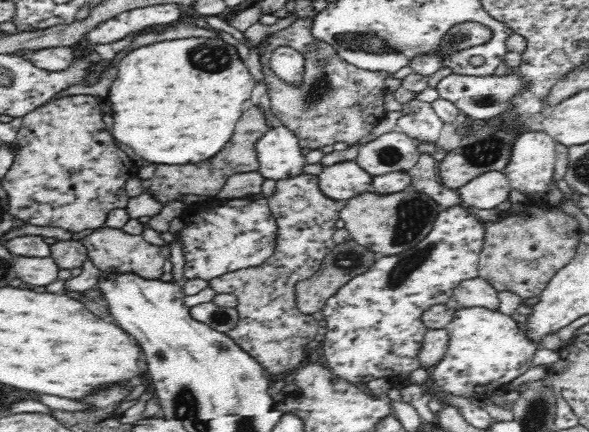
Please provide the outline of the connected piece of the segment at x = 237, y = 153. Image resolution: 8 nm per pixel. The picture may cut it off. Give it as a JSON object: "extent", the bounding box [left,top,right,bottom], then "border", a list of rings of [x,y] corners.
{"extent":[149,105,267,206],"border":[[[255,105],[251,106],[251,110],[247,110],[243,114],[243,118],[237,122],[235,134],[233,134],[231,142],[225,146],[225,150],[221,150],[219,154],[215,154],[213,158],[209,158],[205,162],[197,162],[197,164],[189,164],[189,166],[157,165],[153,178],[150,180],[149,193],[157,201],[163,203],[163,206],[170,200],[180,200],[180,196],[184,194],[201,194],[201,196],[213,197],[232,174],[259,170],[255,143],[262,134],[265,134],[267,129],[262,109]]]}

